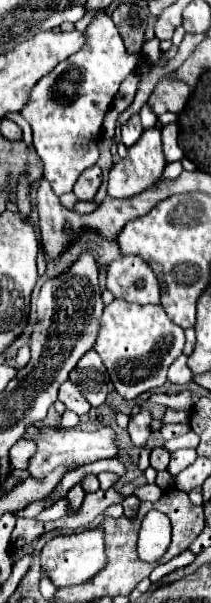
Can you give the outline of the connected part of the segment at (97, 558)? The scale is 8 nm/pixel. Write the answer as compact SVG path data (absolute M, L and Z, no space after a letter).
M101 529L73 533L73 535L59 535L47 541L47 545L41 551L41 569L45 577L53 581L55 587L69 587L69 585L85 583L93 579L93 575L97 575L105 563L107 563L107 557L105 557L105 543L103 543Z

